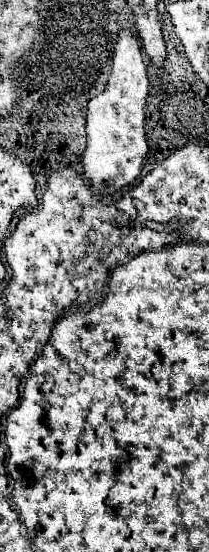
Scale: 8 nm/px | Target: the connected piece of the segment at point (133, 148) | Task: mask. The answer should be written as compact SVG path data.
M128 30L120 32L118 44L114 48L112 60L112 76L108 86L102 94L88 102L88 116L86 116L86 150L82 156L84 176L90 180L92 188L102 194L112 194L136 180L140 174L146 154L148 154L148 140L144 132L144 106L148 96L148 74L144 52L138 42Z

